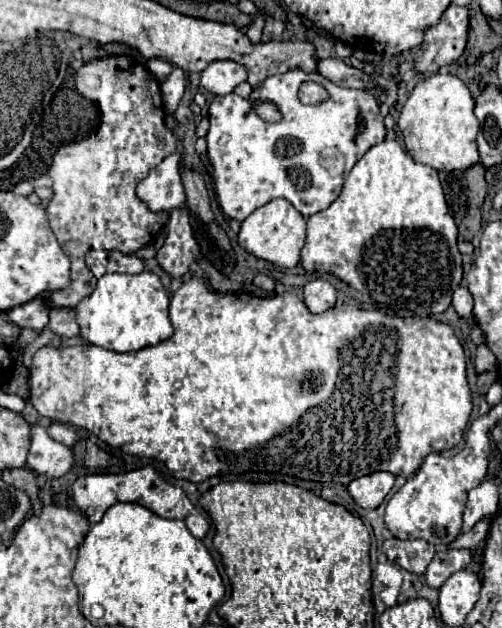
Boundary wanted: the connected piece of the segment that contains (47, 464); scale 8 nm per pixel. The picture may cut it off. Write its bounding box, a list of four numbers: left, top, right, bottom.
[27,424,75,480]

